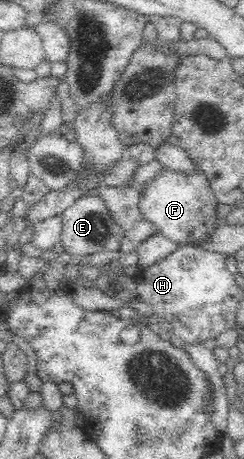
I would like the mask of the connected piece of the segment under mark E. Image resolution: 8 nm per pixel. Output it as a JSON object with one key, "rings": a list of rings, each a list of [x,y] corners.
{"rings":[[[82,194],[75,202],[63,211],[62,233],[60,243],[64,246],[64,252],[77,257],[84,257],[91,253],[101,251],[119,251],[123,238],[122,228],[112,219],[112,214],[106,208],[102,196],[98,194]]]}

